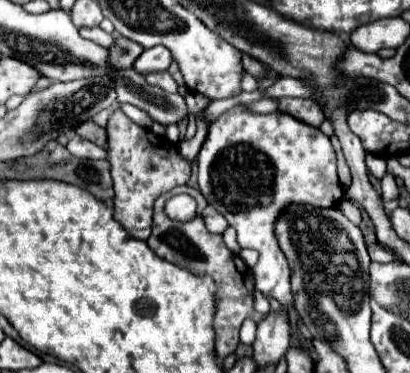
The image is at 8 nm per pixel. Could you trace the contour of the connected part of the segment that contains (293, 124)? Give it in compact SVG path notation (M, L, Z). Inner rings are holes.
M237 105L225 111L215 123L209 125L209 133L199 151L197 165L199 165L199 191L203 193L207 203L213 205L237 231L237 241L243 249L251 247L259 251L259 261L251 269L255 289L265 293L267 297L277 299L285 309L289 309L293 305L293 295L289 287L291 269L277 243L275 223L289 205L311 205L311 207L339 205L339 199L343 197L343 185L339 183L337 177L337 157L329 137L323 135L319 129L309 127L287 113L275 111L269 115L261 115L249 111L247 105Z

